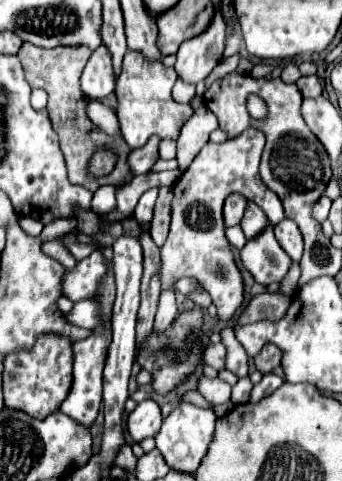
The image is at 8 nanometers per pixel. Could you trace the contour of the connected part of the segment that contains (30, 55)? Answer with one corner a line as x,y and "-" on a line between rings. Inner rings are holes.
24,42
20,52
18,52
18,58
22,62
22,68
24,68
28,84
32,88
44,88
48,92
48,112
50,112
50,120
52,120
54,132
60,138
60,150
62,150
64,160
66,160
70,182
78,184
78,186
84,186
90,192
94,192
98,186
104,186
104,184
112,184
112,186
120,186
122,184
122,180
128,176
126,156
128,156
130,148
124,144
122,138
112,138
112,136
104,134
86,116
84,108
86,108
86,104
92,98
88,98
80,90
78,78
80,78
84,66
86,66
90,54
92,52
86,46
80,46
80,48
60,46
60,48
54,48
54,50
44,50
44,48
38,48
34,44
-
98,148
108,148
108,150
116,152
116,166
106,176
92,176
92,174
88,174
92,152
96,152

